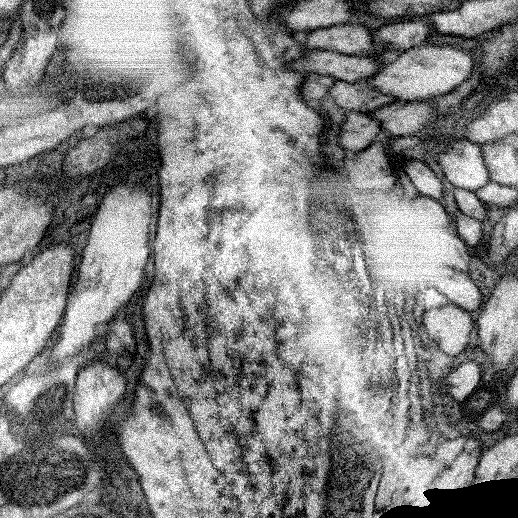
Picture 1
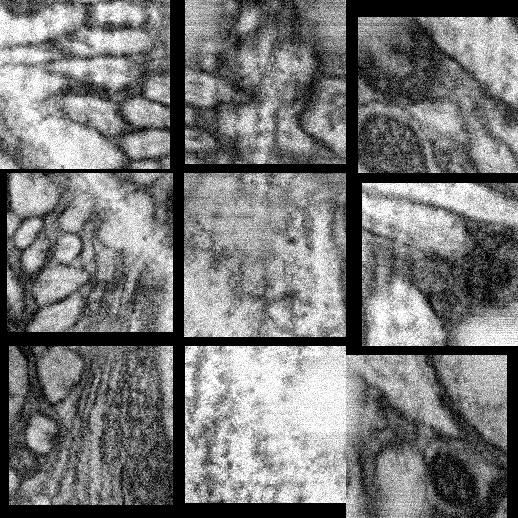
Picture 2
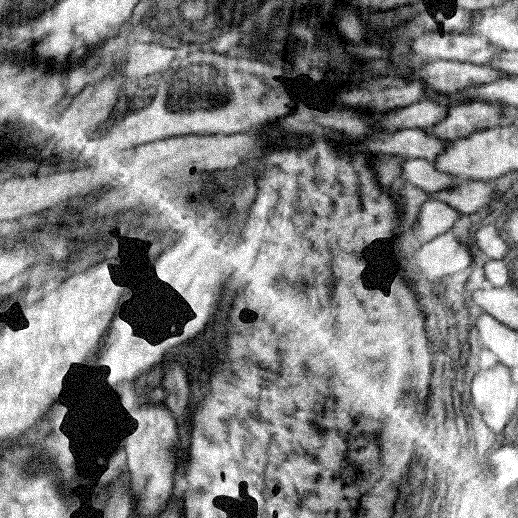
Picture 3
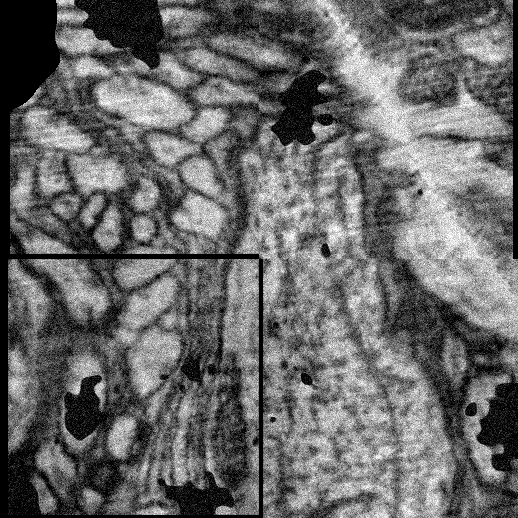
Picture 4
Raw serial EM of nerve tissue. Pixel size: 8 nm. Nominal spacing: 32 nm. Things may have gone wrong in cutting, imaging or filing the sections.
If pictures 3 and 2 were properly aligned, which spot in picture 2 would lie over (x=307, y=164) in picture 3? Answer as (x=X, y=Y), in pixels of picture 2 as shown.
(x=274, y=179)

